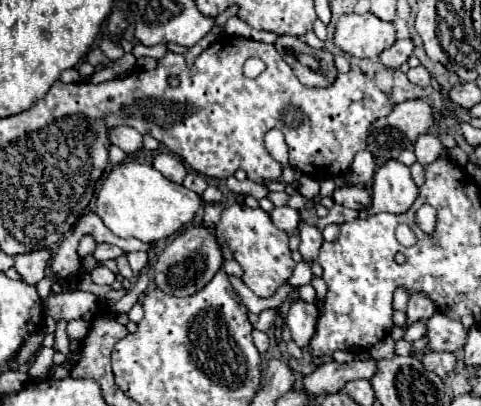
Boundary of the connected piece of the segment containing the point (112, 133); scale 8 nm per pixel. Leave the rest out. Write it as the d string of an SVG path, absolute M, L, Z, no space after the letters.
M116 126L116 128L108 130L108 138L114 146L122 148L128 154L142 148L142 134L136 132L134 128L128 128L128 126Z

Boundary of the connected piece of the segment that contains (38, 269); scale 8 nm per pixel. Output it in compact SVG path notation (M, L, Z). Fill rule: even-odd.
M36 250L30 254L20 254L14 258L14 268L20 280L28 286L36 286L44 276L50 262L50 250Z

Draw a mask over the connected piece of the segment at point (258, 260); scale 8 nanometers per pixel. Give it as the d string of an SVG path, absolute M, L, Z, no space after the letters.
M232 204L222 212L222 218L216 226L218 238L226 238L228 246L234 252L234 260L242 266L242 282L260 298L270 298L290 276L296 266L288 250L288 234L278 230L268 212L262 208L250 208L246 204Z

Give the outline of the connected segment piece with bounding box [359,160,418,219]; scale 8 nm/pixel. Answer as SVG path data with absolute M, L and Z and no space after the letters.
M388 160L374 174L374 203L372 209L360 211L359 218L374 216L376 212L404 214L418 198L418 186L410 176L410 168Z

